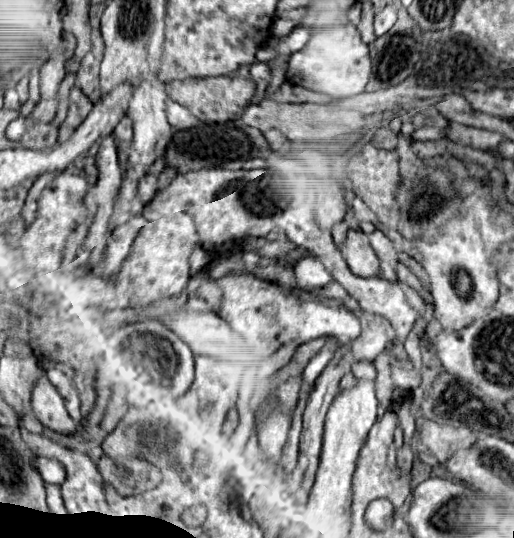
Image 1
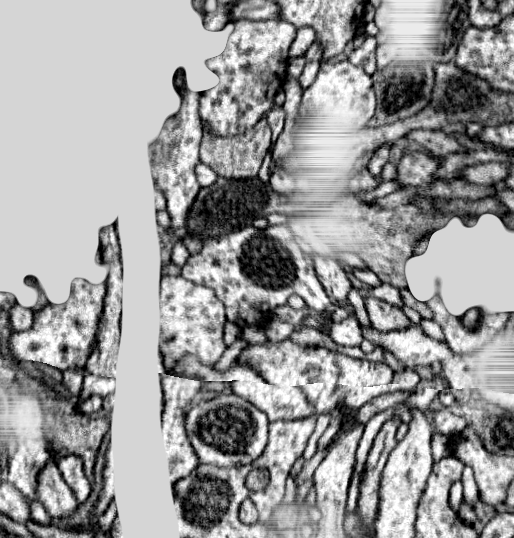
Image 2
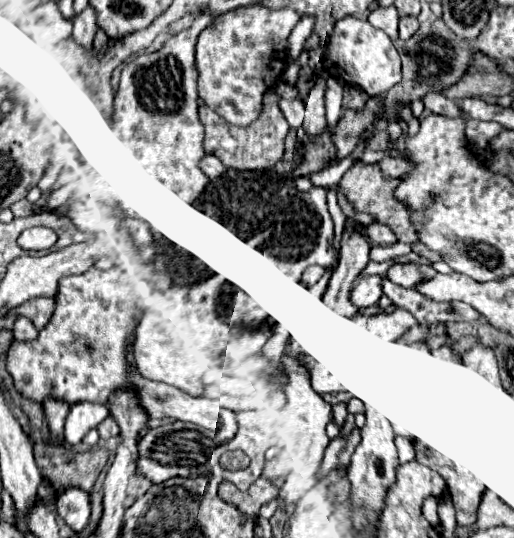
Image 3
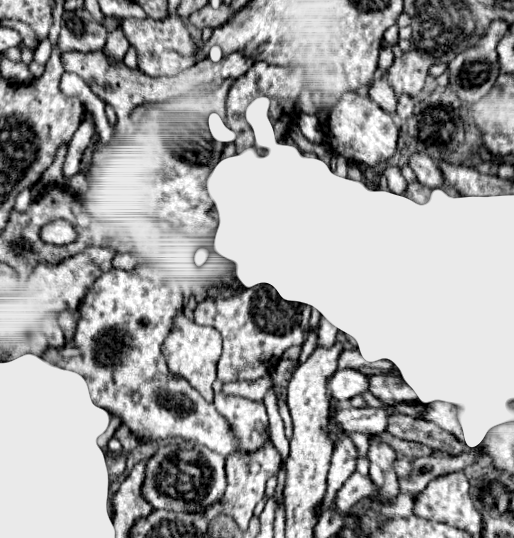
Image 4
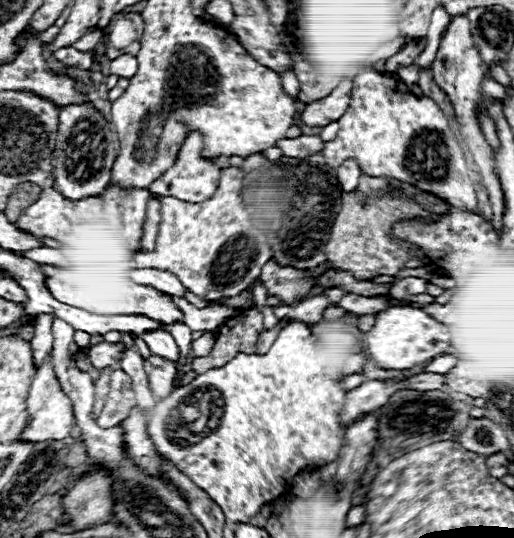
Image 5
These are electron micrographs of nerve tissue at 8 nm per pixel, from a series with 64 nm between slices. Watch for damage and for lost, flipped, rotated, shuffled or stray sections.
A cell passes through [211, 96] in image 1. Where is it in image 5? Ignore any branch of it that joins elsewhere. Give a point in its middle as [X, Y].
[357, 246]

